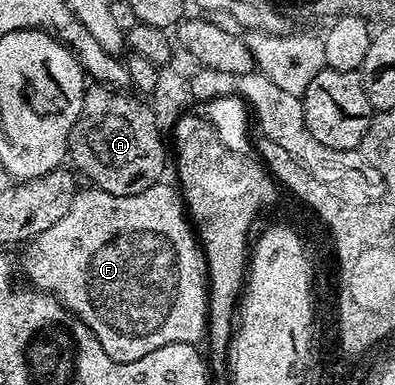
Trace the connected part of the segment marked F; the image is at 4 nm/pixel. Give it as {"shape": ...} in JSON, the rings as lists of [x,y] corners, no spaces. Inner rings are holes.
{"shape":[[[159,182],[148,190],[131,196],[108,194],[93,186],[83,187],[72,198],[72,206],[69,207],[68,214],[64,214],[64,218],[60,218],[60,222],[56,222],[52,230],[44,230],[44,234],[35,236],[29,241],[26,250],[26,261],[23,264],[21,261],[20,268],[21,271],[22,268],[26,271],[26,276],[30,279],[27,281],[39,292],[56,297],[70,313],[79,316],[88,326],[88,330],[96,334],[100,346],[104,346],[104,354],[108,354],[108,358],[116,362],[136,362],[144,358],[144,354],[152,354],[152,350],[160,350],[160,346],[168,346],[172,342],[197,345],[198,339],[201,341],[206,335],[206,311],[210,301],[206,279],[206,258],[202,254],[197,235],[188,219],[187,209],[177,187],[169,188],[166,182]]]}

